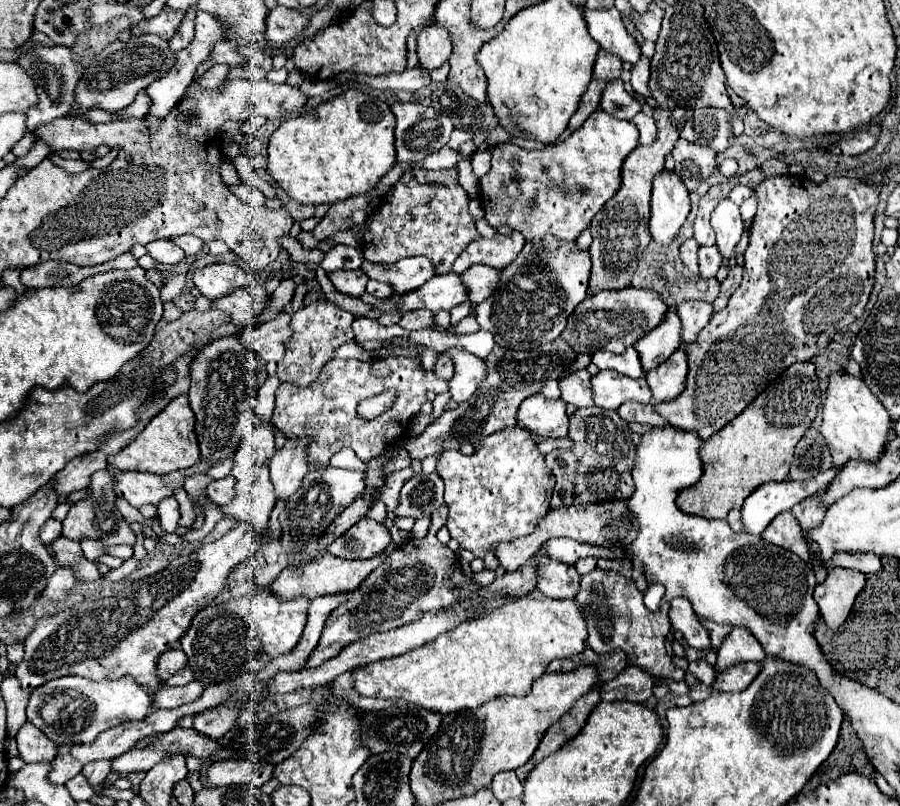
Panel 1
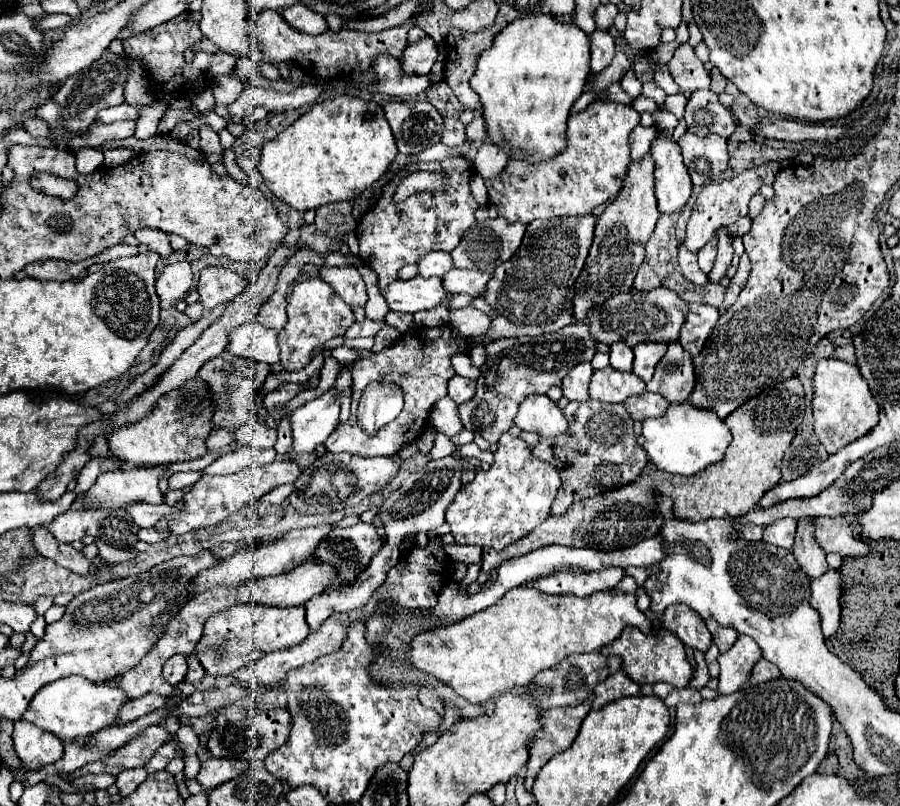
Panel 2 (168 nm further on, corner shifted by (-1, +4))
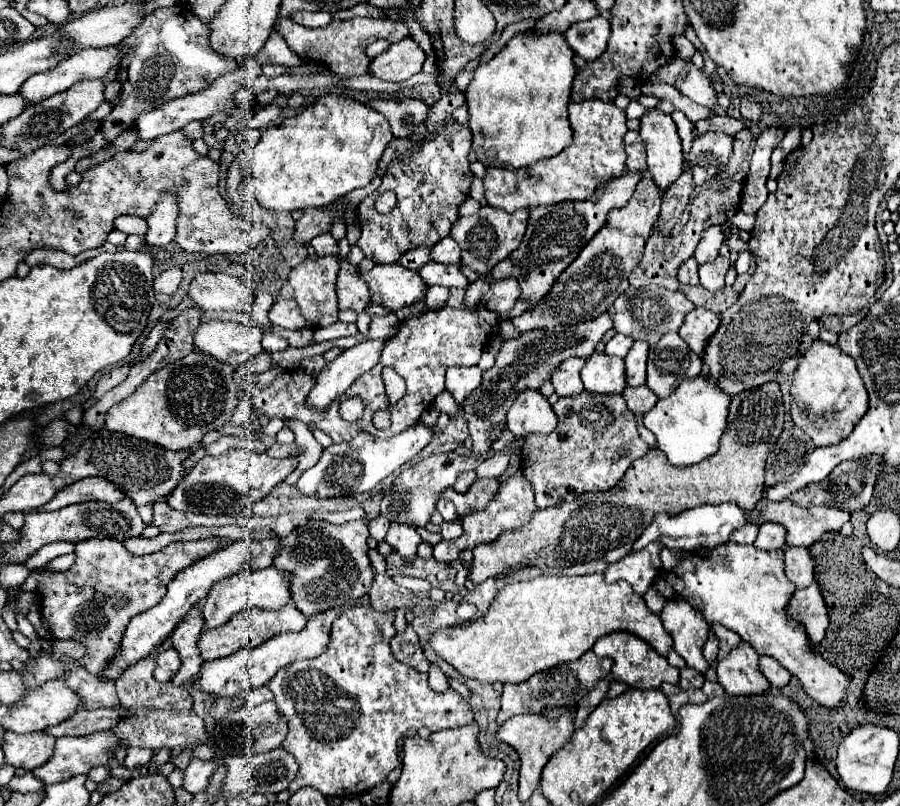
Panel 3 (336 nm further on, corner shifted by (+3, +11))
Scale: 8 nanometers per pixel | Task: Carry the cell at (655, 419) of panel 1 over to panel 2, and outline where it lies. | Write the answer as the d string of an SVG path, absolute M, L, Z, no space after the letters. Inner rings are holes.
M642 393L638 397L630 397L624 401L624 407L628 409L630 417L634 421L644 421L650 417L662 417L666 413L670 403L662 395L656 393Z

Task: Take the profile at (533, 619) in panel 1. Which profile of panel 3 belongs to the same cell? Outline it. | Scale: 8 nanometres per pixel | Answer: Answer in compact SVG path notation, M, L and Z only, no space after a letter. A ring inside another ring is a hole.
M586 574L570 576L570 578L568 576L538 576L528 582L506 584L490 602L490 608L482 618L436 630L428 638L428 642L432 650L442 660L452 664L464 678L472 678L482 684L494 684L494 682L522 682L534 676L536 672L554 668L562 662L576 660L586 650L590 650L600 636L618 632L618 630L624 630L642 638L664 656L672 648L670 634L662 628L660 616L648 610L644 598L642 596L638 598L638 594L634 594L634 590L630 588L626 580L606 584L602 580L602 574Z

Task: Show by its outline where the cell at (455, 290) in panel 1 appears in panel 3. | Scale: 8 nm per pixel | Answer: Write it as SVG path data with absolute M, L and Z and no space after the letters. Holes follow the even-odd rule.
M376 264L368 272L360 272L366 278L374 304L396 312L404 306L412 306L426 296L426 284L416 270L400 264Z

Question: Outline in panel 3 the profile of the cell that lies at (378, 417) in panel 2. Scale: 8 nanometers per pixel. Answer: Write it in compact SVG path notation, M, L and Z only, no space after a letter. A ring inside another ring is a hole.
M422 422L410 426L406 432L390 440L380 440L366 432L360 432L350 442L332 444L330 448L326 448L318 464L302 472L300 480L296 482L296 488L300 490L302 496L310 496L310 498L340 498L348 494L354 496L368 492L376 488L384 478L394 474L398 468L402 468L408 460L412 460L430 442L430 438L432 438L432 430Z

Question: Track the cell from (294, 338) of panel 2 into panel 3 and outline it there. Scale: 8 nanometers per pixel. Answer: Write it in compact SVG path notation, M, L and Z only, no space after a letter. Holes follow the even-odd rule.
M324 256L318 262L306 260L304 264L292 268L288 274L288 284L294 288L294 300L306 320L306 328L318 330L330 326L338 320L338 296L336 296L336 272L338 260L336 256Z

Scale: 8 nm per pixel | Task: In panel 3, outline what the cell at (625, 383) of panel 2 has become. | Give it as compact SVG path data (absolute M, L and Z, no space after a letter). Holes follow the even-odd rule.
M592 354L580 376L584 388L594 394L622 394L626 388L626 366L622 358Z

